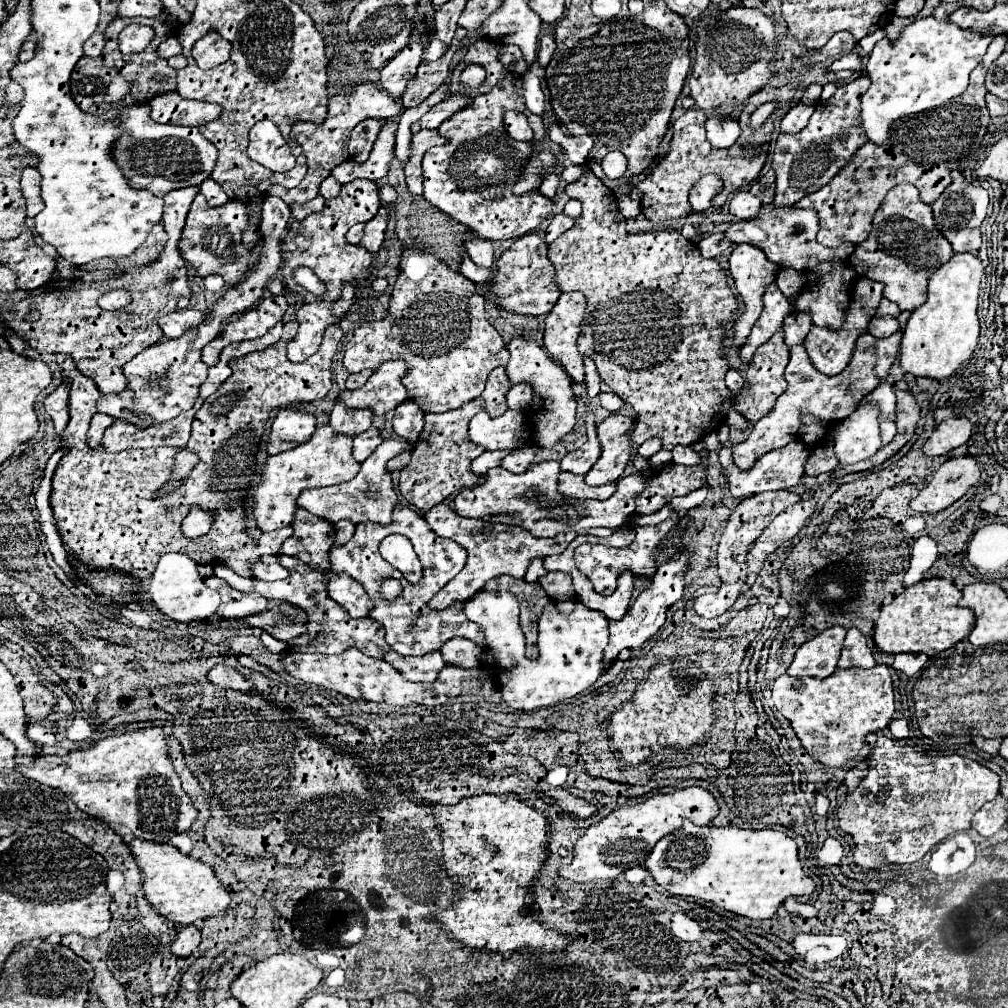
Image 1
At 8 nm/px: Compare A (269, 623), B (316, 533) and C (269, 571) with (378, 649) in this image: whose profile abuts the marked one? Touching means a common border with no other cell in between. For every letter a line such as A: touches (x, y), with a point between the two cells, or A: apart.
A: touches (306, 619)
B: touches (312, 568)
C: touches (282, 567)

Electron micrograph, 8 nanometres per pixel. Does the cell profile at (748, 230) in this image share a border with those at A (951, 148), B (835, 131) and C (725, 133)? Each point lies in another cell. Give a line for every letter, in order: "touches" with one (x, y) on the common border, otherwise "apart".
A: touches (818, 229)
B: touches (784, 206)
C: apart

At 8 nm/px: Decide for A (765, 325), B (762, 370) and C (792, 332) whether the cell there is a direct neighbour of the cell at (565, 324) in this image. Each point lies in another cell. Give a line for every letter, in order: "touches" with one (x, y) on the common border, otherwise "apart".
A: apart
B: touches (582, 320)
C: apart

